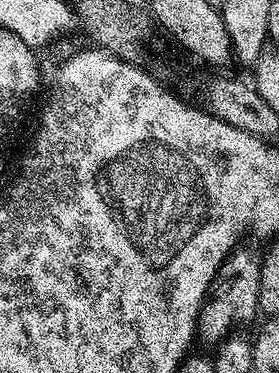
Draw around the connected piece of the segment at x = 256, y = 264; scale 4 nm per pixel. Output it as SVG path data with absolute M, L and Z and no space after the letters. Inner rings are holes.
M235 248L227 255L216 275L210 280L202 306L198 312L198 327L196 337L199 342L207 341L210 347L217 346L218 342L231 336L237 325L250 321L259 316L258 296L260 295L260 267L262 266L259 254L250 249Z

